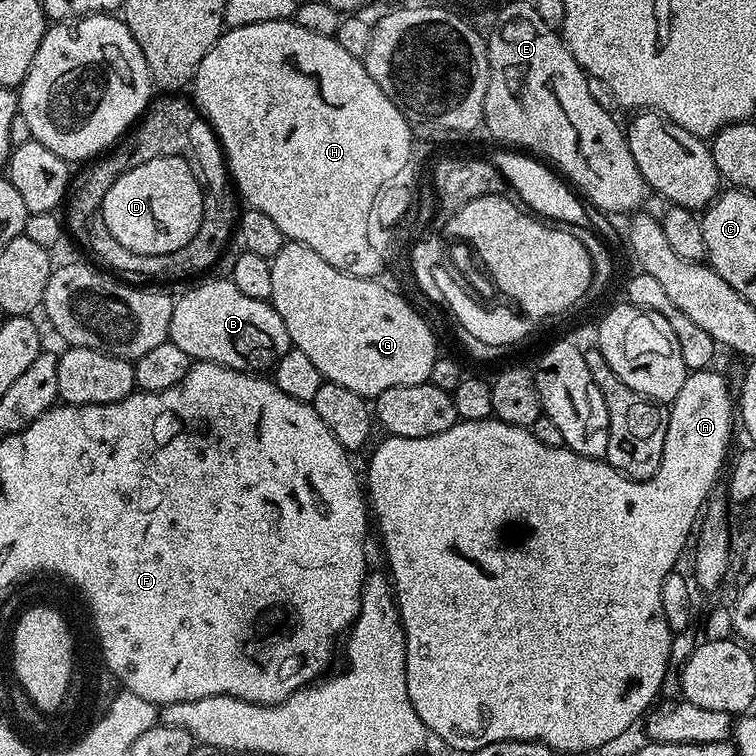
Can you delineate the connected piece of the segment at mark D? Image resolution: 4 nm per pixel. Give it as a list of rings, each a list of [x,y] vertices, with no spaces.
[[[162,157],[154,158],[153,161],[143,162],[142,166],[134,166],[110,190],[102,202],[102,217],[105,219],[106,227],[118,242],[132,250],[135,254],[170,254],[181,246],[186,246],[194,234],[198,234],[198,226],[202,222],[202,202],[204,195],[198,186],[198,178],[190,170],[190,166],[182,158]]]

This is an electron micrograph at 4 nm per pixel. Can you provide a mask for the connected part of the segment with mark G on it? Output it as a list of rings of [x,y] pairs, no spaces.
[[[285,243],[283,250],[277,256],[272,257],[271,261],[272,273],[270,278],[273,282],[274,290],[272,291],[270,303],[272,307],[278,310],[282,322],[286,322],[286,334],[292,339],[292,347],[302,350],[302,354],[306,354],[306,358],[310,358],[310,362],[314,362],[314,366],[318,366],[321,377],[327,383],[346,386],[346,390],[354,390],[354,394],[365,398],[378,397],[394,386],[414,386],[415,384],[429,383],[430,370],[434,370],[434,362],[438,355],[436,336],[432,333],[431,326],[416,313],[416,308],[410,301],[403,300],[394,289],[387,288],[384,284],[379,284],[381,282],[379,279],[366,276],[351,276],[342,270],[334,270],[334,266],[330,266],[330,262],[326,262],[326,258],[318,258],[318,254],[314,254],[314,250],[310,250],[304,244]]]

